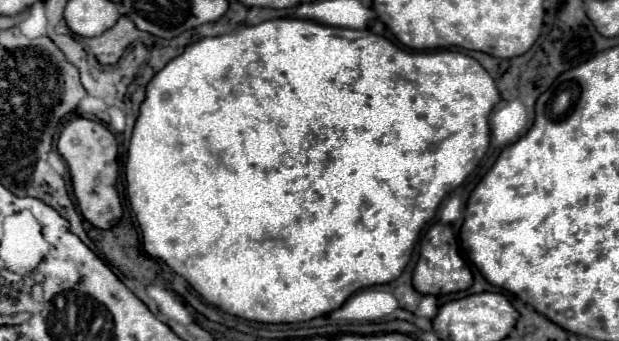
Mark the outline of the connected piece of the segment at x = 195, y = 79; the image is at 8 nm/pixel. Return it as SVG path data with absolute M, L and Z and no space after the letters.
M277 18L277 20L265 20L265 22L254 26L245 25L243 28L235 30L235 32L229 32L229 34L221 34L221 36L213 36L213 38L201 38L199 42L187 46L183 50L183 54L173 58L165 68L161 68L151 78L151 82L145 88L145 100L141 102L139 118L135 122L135 128L133 128L133 138L131 138L129 152L127 152L125 174L127 174L127 196L129 196L131 208L133 208L135 216L137 216L137 222L139 222L139 228L141 228L141 234L143 234L143 248L145 248L145 252L149 256L161 258L173 272L183 276L207 302L215 304L217 308L221 308L227 314L233 314L233 316L239 316L239 318L245 318L245 320L263 322L263 324L305 322L305 320L329 314L329 312L337 310L353 292L357 292L361 288L369 288L369 286L387 284L387 282L395 280L403 272L403 268L411 260L417 236L420 235L423 226L426 226L436 217L441 200L451 190L455 190L473 172L473 168L479 164L479 160L485 156L485 152L489 148L489 140L491 140L489 112L493 110L493 106L497 102L499 102L497 86L495 86L493 78L489 76L489 72L475 58L471 58L471 56L467 56L463 52L453 52L453 50L407 52L407 50L401 50L399 46L395 46L385 36L377 36L377 34L367 32L367 30L333 28L333 26L313 22L313 20L299 20L299 18Z

